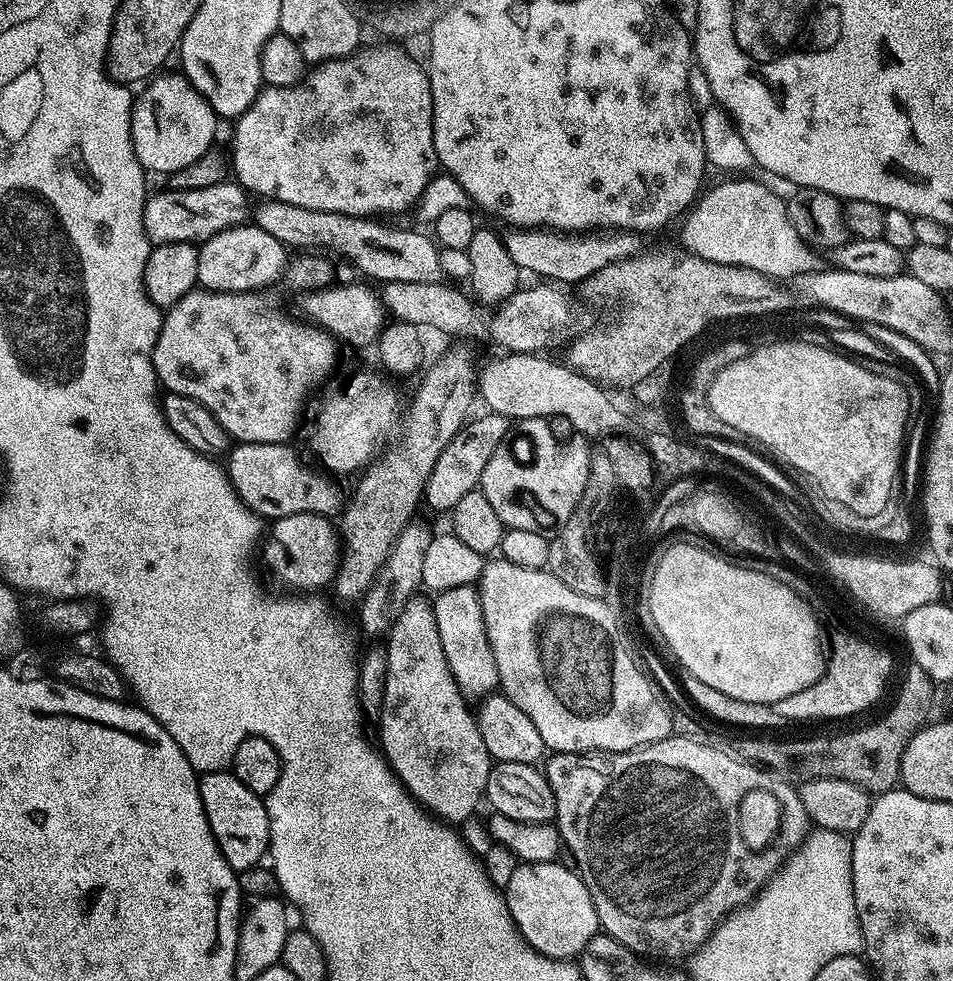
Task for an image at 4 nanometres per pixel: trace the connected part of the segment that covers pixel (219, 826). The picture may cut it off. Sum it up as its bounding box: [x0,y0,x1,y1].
[199,770,268,874]

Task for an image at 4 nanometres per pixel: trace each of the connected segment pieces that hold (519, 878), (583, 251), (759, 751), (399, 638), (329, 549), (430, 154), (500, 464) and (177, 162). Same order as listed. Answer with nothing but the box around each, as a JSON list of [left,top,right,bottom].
[[502,862,600,961],[503,228,642,285],[739,663,937,794],[378,595,494,824],[262,514,342,590],[230,42,438,216],[479,419,592,533],[132,74,218,174]]

